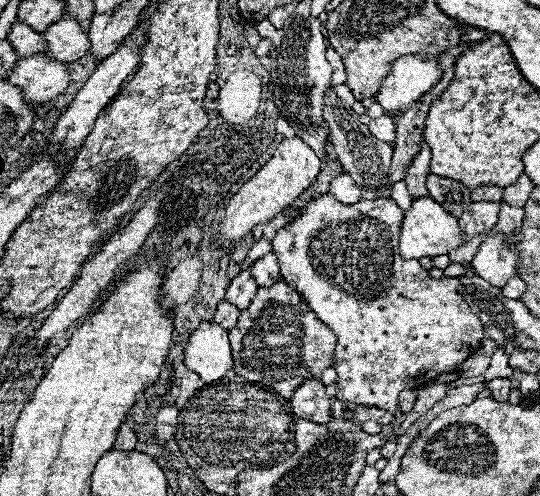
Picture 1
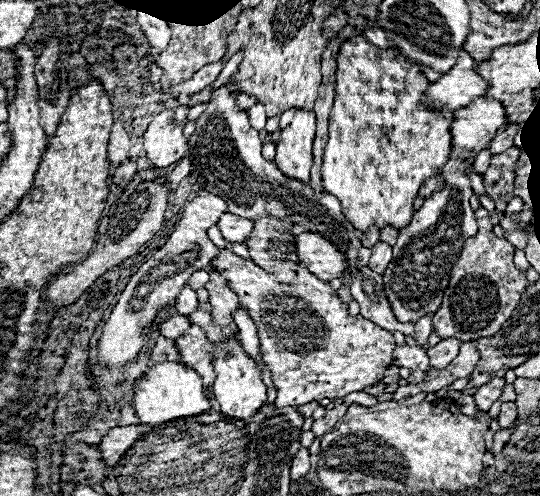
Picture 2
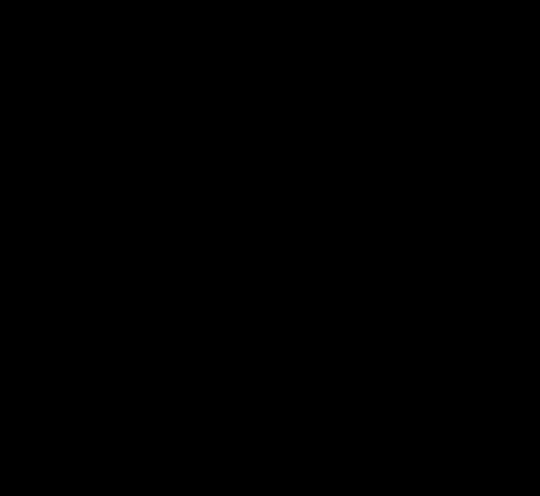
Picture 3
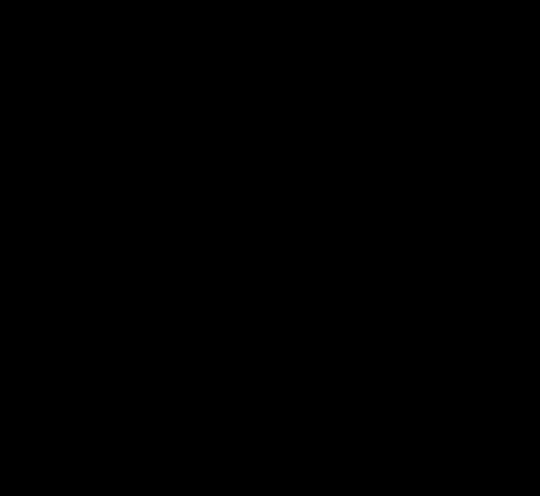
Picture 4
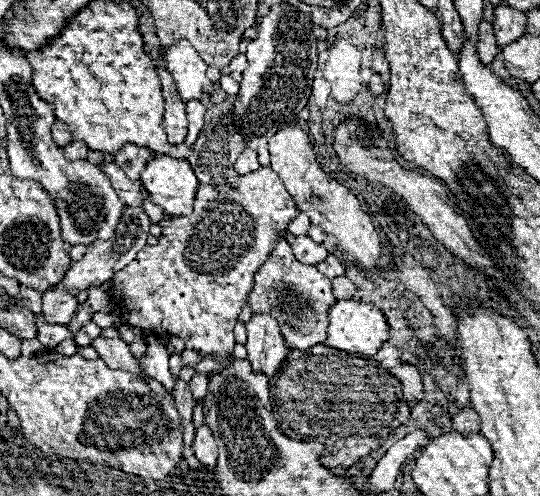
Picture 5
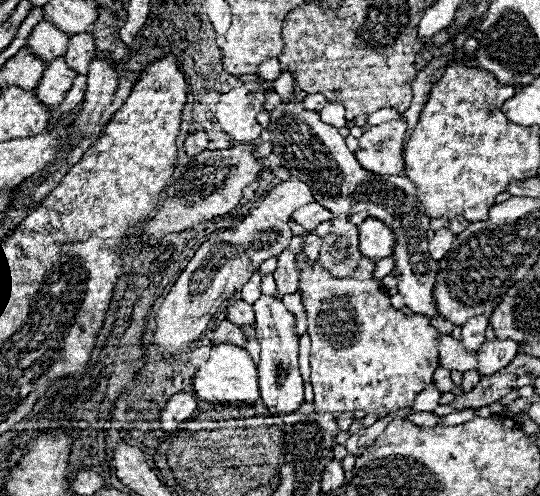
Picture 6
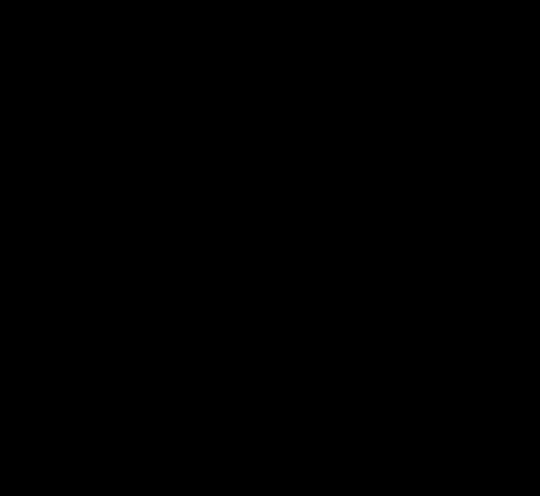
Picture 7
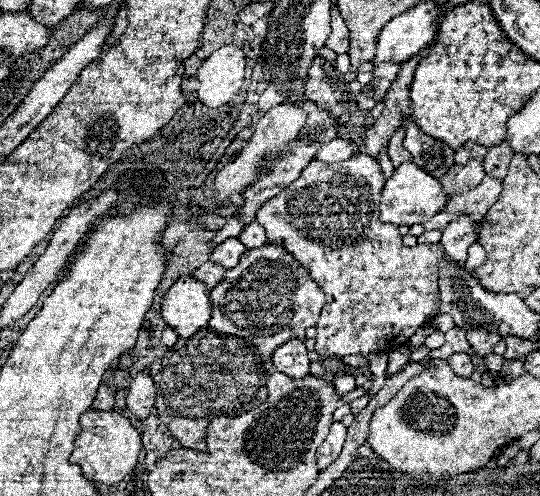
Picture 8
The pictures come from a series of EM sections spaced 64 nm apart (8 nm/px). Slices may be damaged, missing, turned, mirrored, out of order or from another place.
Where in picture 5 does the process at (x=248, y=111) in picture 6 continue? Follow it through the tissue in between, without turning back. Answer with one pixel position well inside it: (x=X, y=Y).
(x=342, y=67)

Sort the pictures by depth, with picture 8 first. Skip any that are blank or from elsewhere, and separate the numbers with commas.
8, 1, 5, 2, 6

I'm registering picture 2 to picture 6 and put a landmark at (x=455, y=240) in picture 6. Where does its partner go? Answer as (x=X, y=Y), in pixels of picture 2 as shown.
(x=391, y=252)

